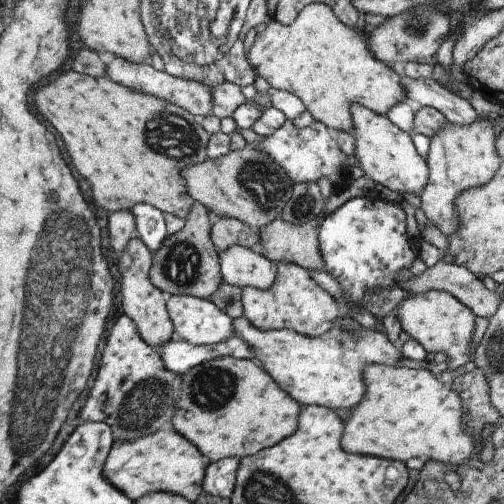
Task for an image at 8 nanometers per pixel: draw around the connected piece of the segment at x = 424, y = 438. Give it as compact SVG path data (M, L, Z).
M370 364L362 372L366 384L366 396L350 410L350 420L345 422L346 450L369 457L388 458L406 463L410 458L422 458L425 461L438 460L446 467L460 466L472 456L475 450L475 435L468 432L463 417L463 402L460 394L450 389L448 384L438 380L429 369L411 369L408 367Z

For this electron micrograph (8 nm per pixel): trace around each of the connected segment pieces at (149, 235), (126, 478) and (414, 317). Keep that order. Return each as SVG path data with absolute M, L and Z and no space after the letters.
M138 204L134 208L138 221L138 236L154 251L160 251L170 236L166 213L152 204Z
M173 427L142 436L140 440L117 440L106 462L106 478L135 501L154 492L172 492L190 498L192 502L205 493L204 482L210 462L207 456L186 435Z
M438 290L408 295L410 296L394 309L402 331L404 330L410 338L418 340L431 356L437 352L445 354L451 371L464 366L468 361L475 360L476 347L472 346L472 334L477 316L470 308L452 294Z

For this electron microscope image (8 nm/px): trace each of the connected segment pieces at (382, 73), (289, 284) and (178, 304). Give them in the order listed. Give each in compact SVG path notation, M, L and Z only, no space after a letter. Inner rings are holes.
M314 3L305 6L298 14L298 20L289 25L273 18L267 29L256 39L249 58L273 89L297 94L313 118L331 126L332 129L353 132L353 115L350 110L354 104L362 104L378 114L386 115L392 106L405 99L404 88L400 82L401 70L390 68L386 63L374 58L368 50L365 33L346 26L325 4Z
M280 262L279 274L276 284L270 290L248 286L243 289L243 300L245 304L245 316L254 322L260 330L282 330L290 328L304 336L320 336L330 330L338 316L337 300L326 291L324 287L318 286L314 278L310 278L310 272L302 268L296 262Z
M188 294L169 295L169 311L177 337L196 345L214 345L236 336L232 318L211 299Z

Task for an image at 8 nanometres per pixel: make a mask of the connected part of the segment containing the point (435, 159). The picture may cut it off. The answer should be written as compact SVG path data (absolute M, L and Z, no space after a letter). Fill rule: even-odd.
M479 117L470 124L452 124L447 121L444 128L440 128L432 138L430 138L430 148L428 156L425 158L429 168L428 184L420 193L421 209L425 214L427 222L432 222L436 228L442 232L446 237L452 236L454 232L458 232L460 228L460 220L456 214L456 198L474 186L484 186L490 182L496 174L496 170L502 164L503 158L498 154L495 140L496 134L493 130L493 118Z

